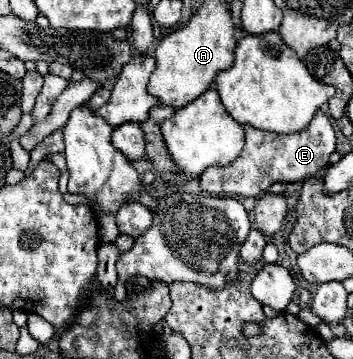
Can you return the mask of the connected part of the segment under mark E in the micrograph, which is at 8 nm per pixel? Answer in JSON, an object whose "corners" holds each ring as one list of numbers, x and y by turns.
{"corners":[[318,111,310,125,300,133,290,135,276,135,268,131,260,131,252,125,244,127,246,131,246,145,242,153,228,165,228,167,208,167,200,175,200,187,212,195,242,195,242,197,260,197,270,189,274,183,284,181,304,181,316,177,328,167,328,157,334,153,336,135,332,129,330,119]]}

